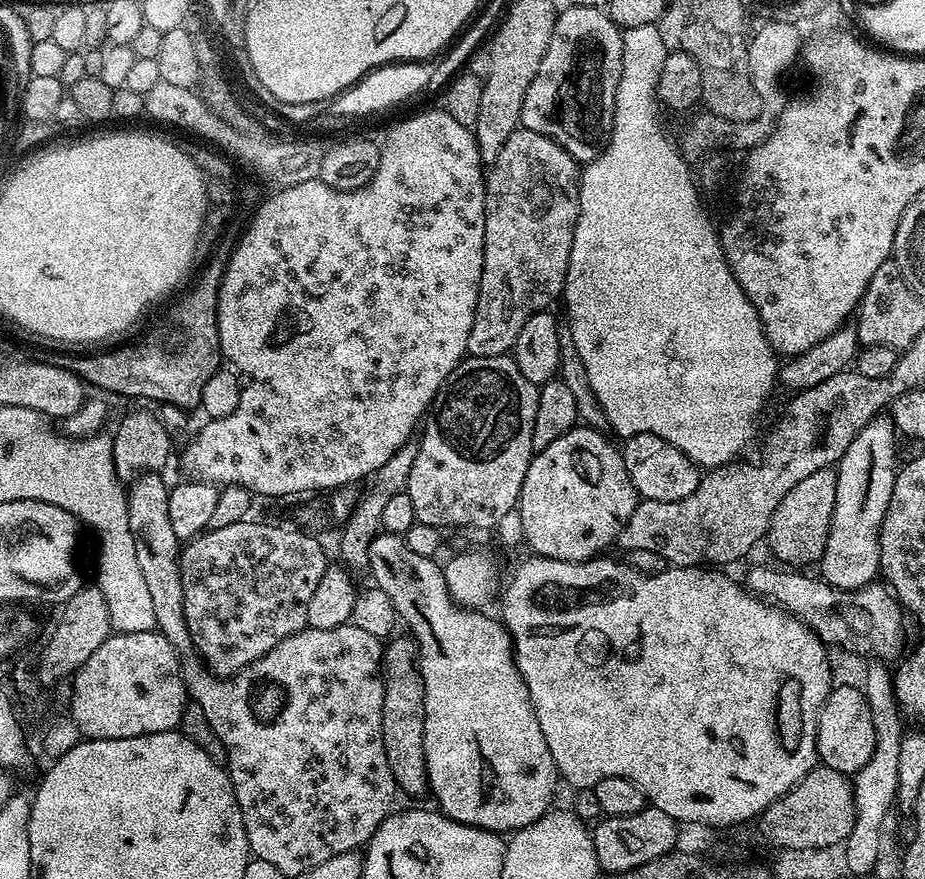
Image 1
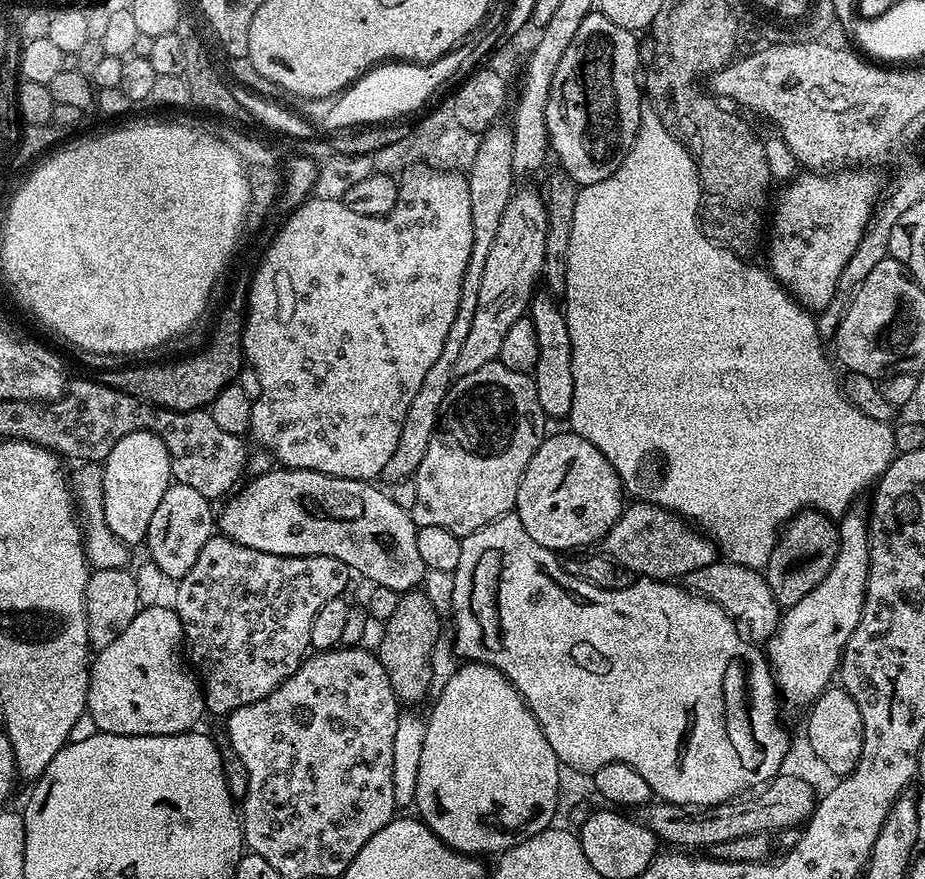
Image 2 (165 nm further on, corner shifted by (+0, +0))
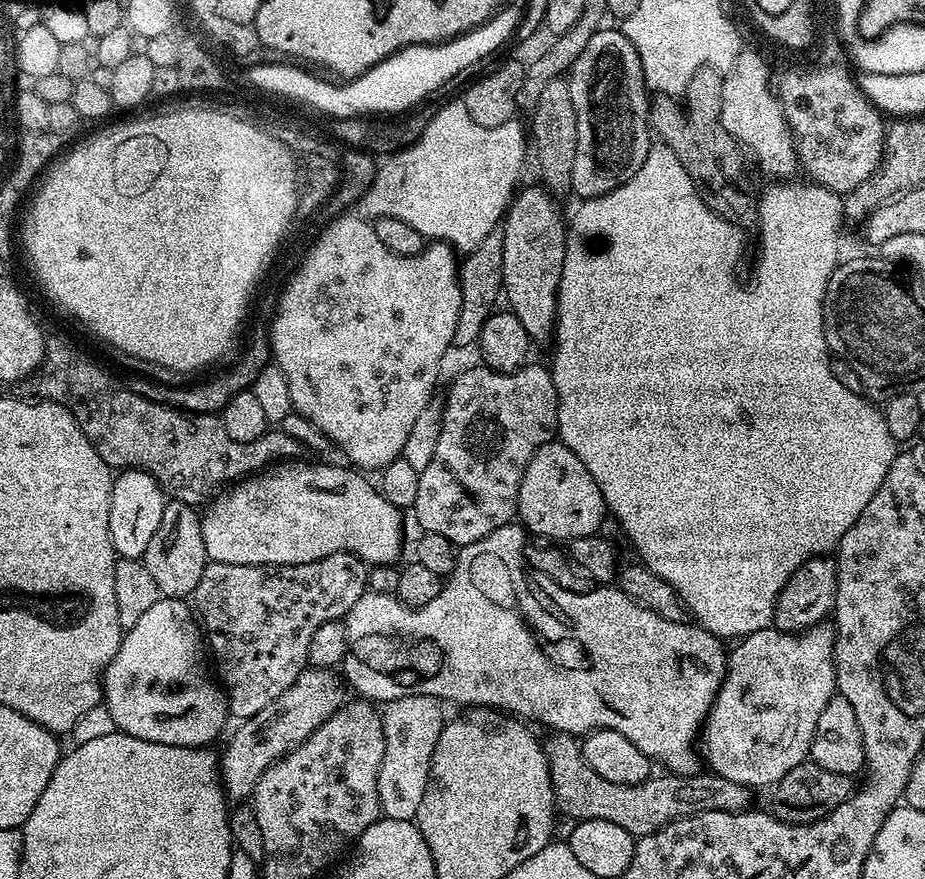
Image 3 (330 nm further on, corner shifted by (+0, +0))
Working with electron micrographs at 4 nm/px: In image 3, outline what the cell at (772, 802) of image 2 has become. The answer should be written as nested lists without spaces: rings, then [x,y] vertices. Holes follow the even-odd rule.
[[[552,732],[549,740],[543,741],[546,762],[550,770],[550,778],[556,795],[556,807],[561,813],[570,814],[579,821],[582,820],[609,820],[614,826],[622,826],[633,838],[639,838],[646,834],[654,834],[662,826],[666,826],[675,820],[681,820],[694,814],[703,812],[742,812],[749,807],[748,796],[750,790],[744,784],[730,782],[726,778],[715,774],[697,774],[694,776],[678,776],[675,774],[653,775],[651,780],[642,782],[638,786],[617,786],[614,782],[606,782],[606,778],[594,774],[590,766],[580,753],[577,737],[568,735],[567,732]]]

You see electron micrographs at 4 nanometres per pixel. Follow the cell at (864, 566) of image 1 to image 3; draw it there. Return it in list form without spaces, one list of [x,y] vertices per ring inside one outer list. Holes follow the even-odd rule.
[[[828,622],[814,624],[799,634],[780,632],[769,626],[743,637],[737,643],[740,645],[727,653],[728,669],[724,672],[724,681],[708,712],[708,719],[702,725],[702,756],[715,775],[744,784],[749,790],[767,789],[775,786],[782,774],[790,774],[794,766],[809,759],[814,726],[818,726],[826,702],[837,695],[835,641],[835,627]]]

